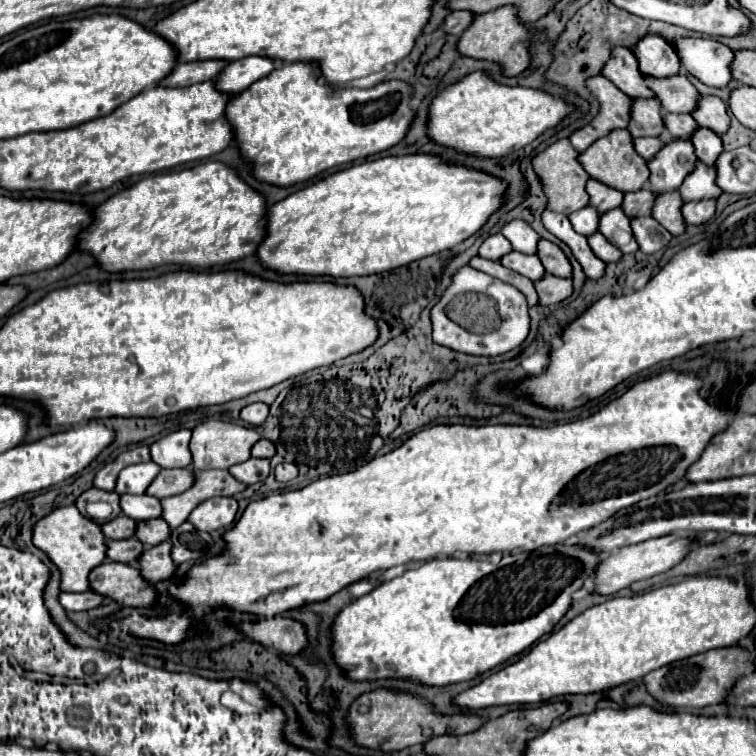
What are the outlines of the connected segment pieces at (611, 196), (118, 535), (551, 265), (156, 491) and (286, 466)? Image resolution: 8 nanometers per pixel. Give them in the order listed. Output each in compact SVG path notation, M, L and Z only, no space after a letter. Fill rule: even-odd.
M590 179L586 189L588 189L588 195L590 195L590 205L596 207L600 213L606 213L614 207L620 207L620 203L622 203L620 191L612 189L612 187L596 181L596 179Z
M122 513L116 519L102 525L102 533L106 539L108 537L110 539L130 539L134 537L134 531L136 531L136 521L132 521L130 517L124 517Z
M540 239L540 243L538 243L538 257L540 257L546 273L556 275L556 277L572 277L572 267L570 267L566 255L552 241Z
M162 469L158 477L152 481L152 485L146 489L146 495L152 497L172 497L178 493L184 493L194 483L194 477L188 469Z
M280 463L280 465L276 465L274 475L276 475L276 481L284 481L286 483L286 481L292 481L298 475L298 469L292 463Z

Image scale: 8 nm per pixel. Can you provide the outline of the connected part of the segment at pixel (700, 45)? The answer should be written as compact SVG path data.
M680 37L674 49L680 57L682 67L702 83L724 87L732 79L730 63L734 59L734 53L720 41L704 37Z

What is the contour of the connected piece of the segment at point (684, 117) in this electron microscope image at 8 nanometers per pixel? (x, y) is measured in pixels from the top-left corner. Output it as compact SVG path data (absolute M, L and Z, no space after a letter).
M666 113L664 125L674 139L690 139L692 131L698 127L696 121L692 119L692 115L688 115L688 113L680 113L680 115L678 113Z

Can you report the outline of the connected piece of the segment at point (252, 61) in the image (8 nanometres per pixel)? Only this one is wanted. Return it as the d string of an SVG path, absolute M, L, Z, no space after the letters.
M244 57L238 61L228 63L216 77L218 89L224 89L226 93L240 93L248 89L254 81L266 77L274 67L272 59L264 57Z

